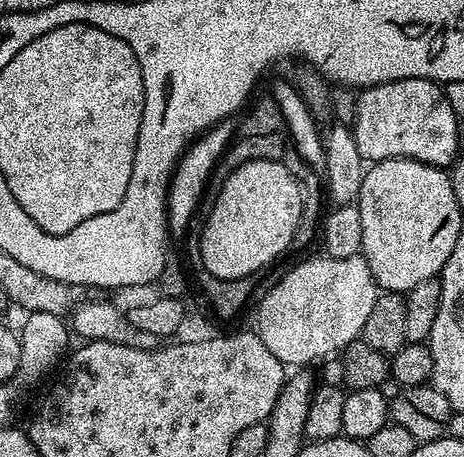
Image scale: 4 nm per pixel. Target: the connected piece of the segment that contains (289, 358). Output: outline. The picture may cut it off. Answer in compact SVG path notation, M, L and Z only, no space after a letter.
M325 253L319 255L319 259L296 264L257 300L257 335L283 365L294 369L317 359L325 360L359 338L380 294L372 270L361 254L343 259Z

